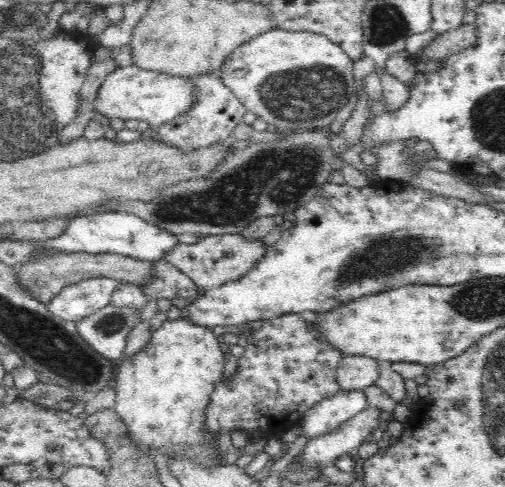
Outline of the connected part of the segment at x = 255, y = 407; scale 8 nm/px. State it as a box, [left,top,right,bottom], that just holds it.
[208,313,343,438]

